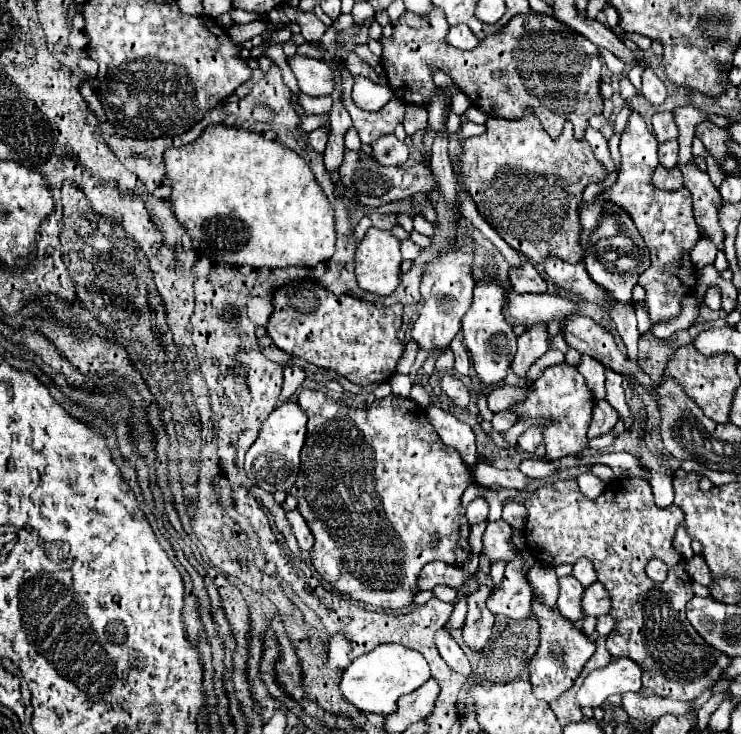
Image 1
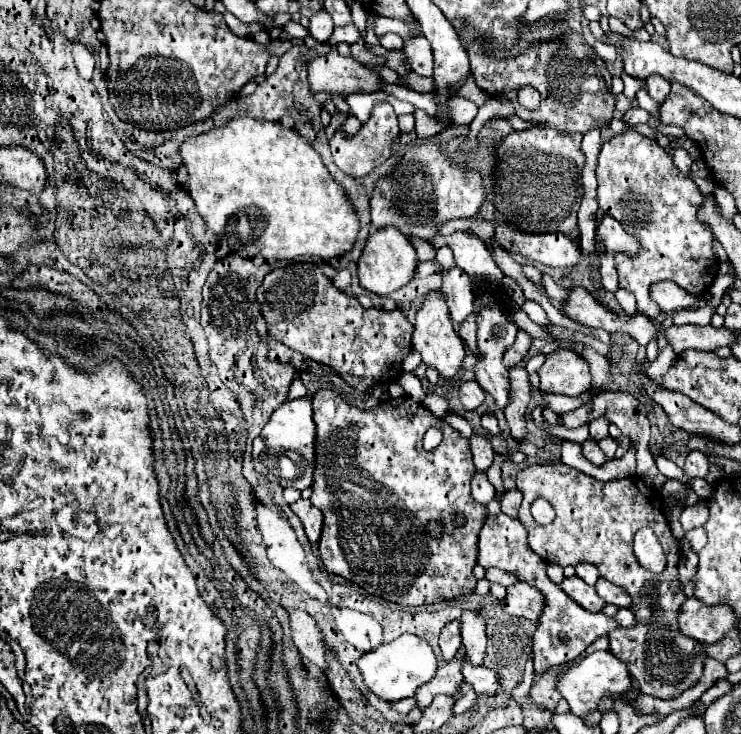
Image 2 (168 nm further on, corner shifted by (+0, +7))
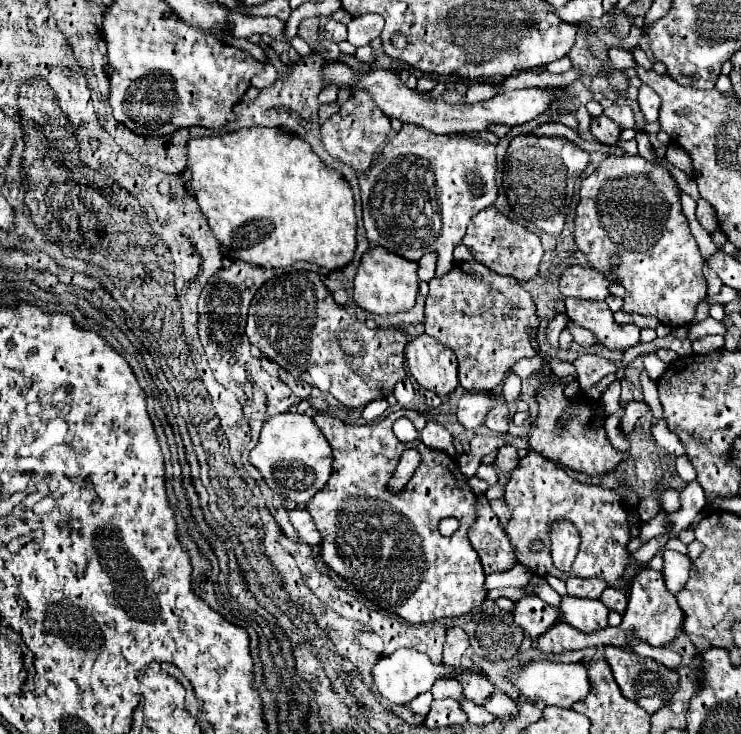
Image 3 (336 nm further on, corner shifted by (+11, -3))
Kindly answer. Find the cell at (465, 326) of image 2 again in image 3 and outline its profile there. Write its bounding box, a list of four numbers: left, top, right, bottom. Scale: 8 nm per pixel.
[425,262,539,392]

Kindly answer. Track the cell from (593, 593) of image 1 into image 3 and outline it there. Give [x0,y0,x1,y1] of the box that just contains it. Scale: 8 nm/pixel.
[601,588,627,614]

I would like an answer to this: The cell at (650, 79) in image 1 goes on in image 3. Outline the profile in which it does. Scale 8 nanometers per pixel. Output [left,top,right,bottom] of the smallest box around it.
[637,86,661,122]

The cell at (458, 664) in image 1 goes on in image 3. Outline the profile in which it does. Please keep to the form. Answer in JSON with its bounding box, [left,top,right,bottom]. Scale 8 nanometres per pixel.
[483,692,519,718]

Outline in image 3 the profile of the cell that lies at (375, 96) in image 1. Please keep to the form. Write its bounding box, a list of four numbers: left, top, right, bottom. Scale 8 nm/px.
[467,84,501,102]

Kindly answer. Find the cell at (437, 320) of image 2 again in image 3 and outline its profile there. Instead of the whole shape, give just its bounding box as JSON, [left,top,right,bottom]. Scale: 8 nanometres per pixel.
[405,334,459,396]

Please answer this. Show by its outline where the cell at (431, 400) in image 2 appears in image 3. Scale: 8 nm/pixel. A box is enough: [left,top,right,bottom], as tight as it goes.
[419,422,453,456]

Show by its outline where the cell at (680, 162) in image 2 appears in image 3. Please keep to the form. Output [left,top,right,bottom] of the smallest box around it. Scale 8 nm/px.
[695,200,719,234]

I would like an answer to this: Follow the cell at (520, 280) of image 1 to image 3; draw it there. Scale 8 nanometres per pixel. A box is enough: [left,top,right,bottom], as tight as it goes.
[567,320,597,346]

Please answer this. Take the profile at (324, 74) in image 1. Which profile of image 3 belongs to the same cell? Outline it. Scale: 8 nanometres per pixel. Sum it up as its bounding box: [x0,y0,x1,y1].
[323,62,553,134]

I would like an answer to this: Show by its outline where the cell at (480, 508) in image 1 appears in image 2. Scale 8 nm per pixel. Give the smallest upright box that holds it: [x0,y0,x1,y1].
[472,474,494,504]

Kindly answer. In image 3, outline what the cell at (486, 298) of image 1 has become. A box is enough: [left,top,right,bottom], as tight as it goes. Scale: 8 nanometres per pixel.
[487,394,509,434]

